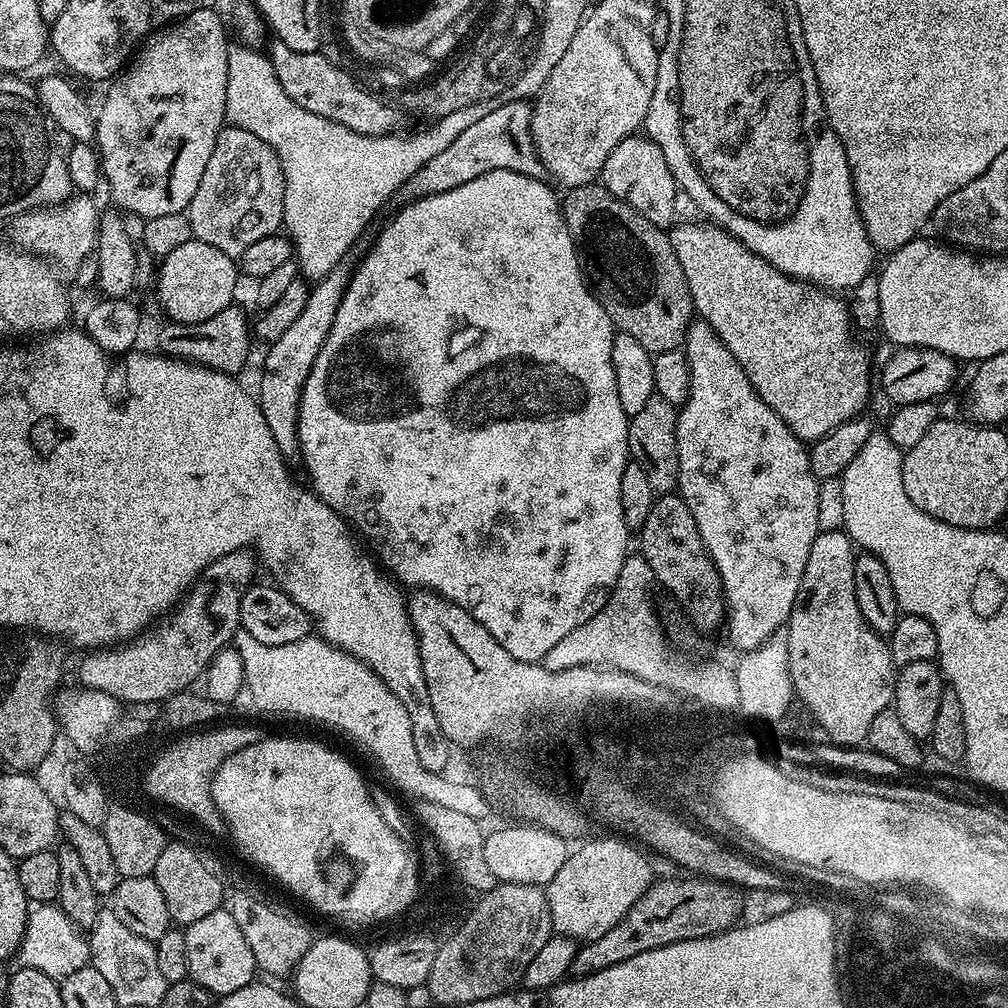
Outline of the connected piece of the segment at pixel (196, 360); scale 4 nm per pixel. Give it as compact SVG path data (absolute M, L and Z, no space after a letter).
M232 303L226 310L218 310L214 318L206 322L193 324L165 323L165 328L156 336L156 344L161 353L177 360L187 360L202 368L213 368L216 372L237 374L248 360L248 332L250 336L250 316L239 308L239 303Z

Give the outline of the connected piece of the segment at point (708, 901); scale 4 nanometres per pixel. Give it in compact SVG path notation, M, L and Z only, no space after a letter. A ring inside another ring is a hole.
M660 878L651 883L616 926L597 940L589 940L577 947L572 956L571 975L589 976L606 970L606 966L618 966L618 962L626 962L626 958L634 958L634 954L646 950L703 936L717 936L741 919L744 910L741 889L720 880L684 879L688 880Z

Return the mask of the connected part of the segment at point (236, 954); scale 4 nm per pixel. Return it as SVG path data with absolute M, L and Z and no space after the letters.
M221 906L214 910L214 914L206 914L206 918L187 925L183 934L186 938L188 975L198 986L211 992L213 997L234 994L234 990L242 990L242 986L257 979L254 953L250 951L250 945L246 943L238 922L234 922L234 914L230 914L227 907Z

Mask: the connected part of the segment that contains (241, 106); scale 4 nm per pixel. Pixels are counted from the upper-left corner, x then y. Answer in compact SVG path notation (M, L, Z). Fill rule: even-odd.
M232 46L229 47L226 73L226 106L224 119L233 128L241 128L242 130L250 130L252 134L258 134L258 138L262 138L262 142L266 142L266 146L270 146L270 150L274 150L274 154L278 154L278 162L282 166L282 174L284 175L284 222L283 227L286 229L287 235L290 237L294 249L294 259L298 265L298 272L305 281L315 282L323 278L326 274L330 274L330 270L334 270L341 265L344 254L351 248L352 243L360 234L360 230L371 220L372 215L395 194L396 191L403 189L407 185L408 179L414 174L418 174L418 170L422 170L422 166L426 166L426 162L430 162L430 158L438 158L438 154L442 154L442 150L446 150L446 146L450 142L454 142L456 132L448 129L449 121L444 118L437 119L433 128L424 128L421 132L412 132L409 136L400 136L401 134L389 134L386 136L367 136L360 134L354 130L350 130L346 126L342 126L338 122L330 122L330 118L322 118L322 114L310 114L310 110L302 110L302 106L298 106L298 102L294 102L290 98L290 94L286 94L286 90L282 90L282 82L278 82L278 74L274 74L274 66L268 61L267 55L263 51L257 50L252 46Z

